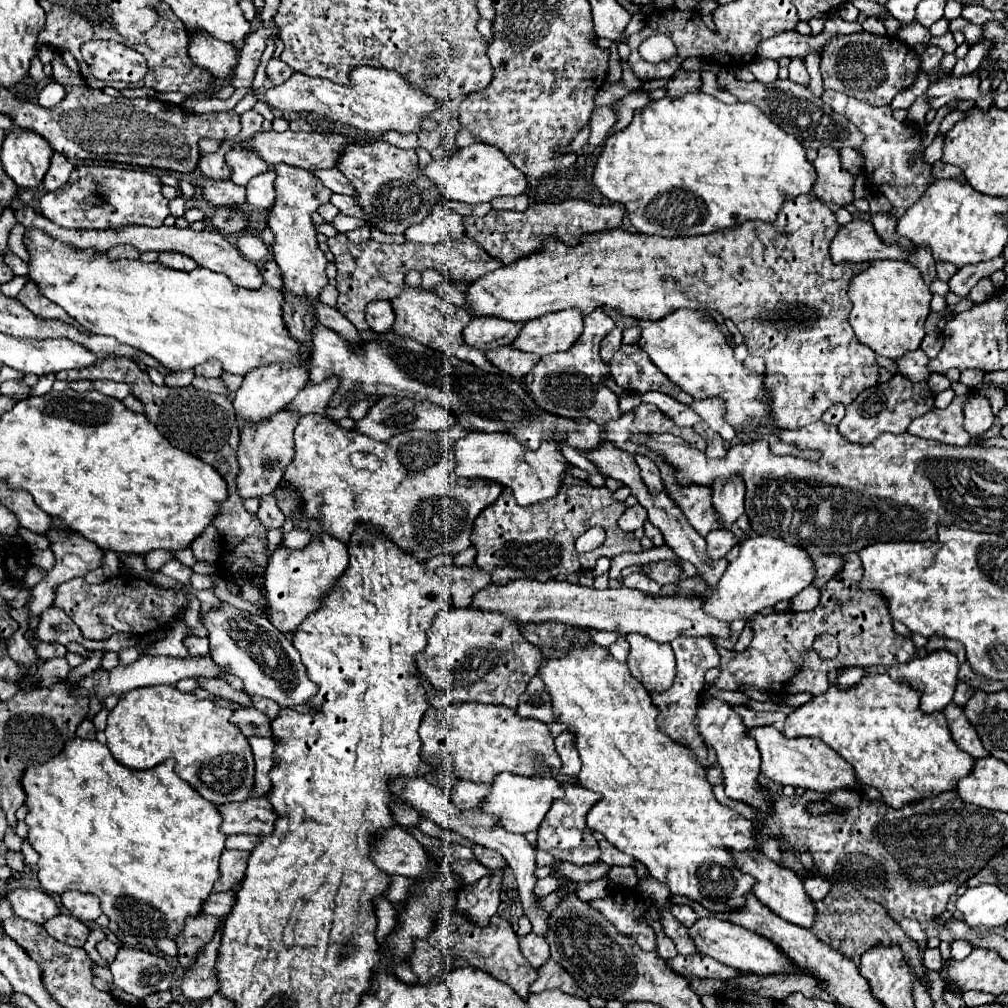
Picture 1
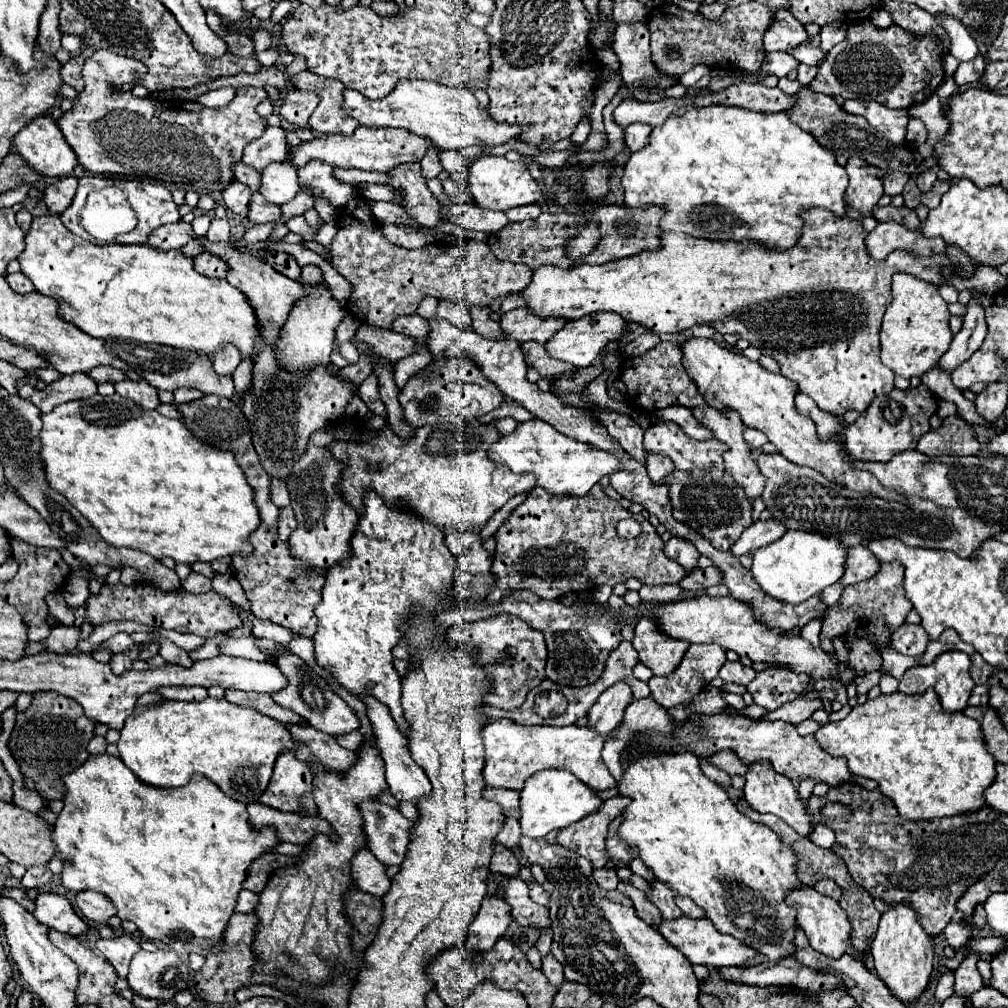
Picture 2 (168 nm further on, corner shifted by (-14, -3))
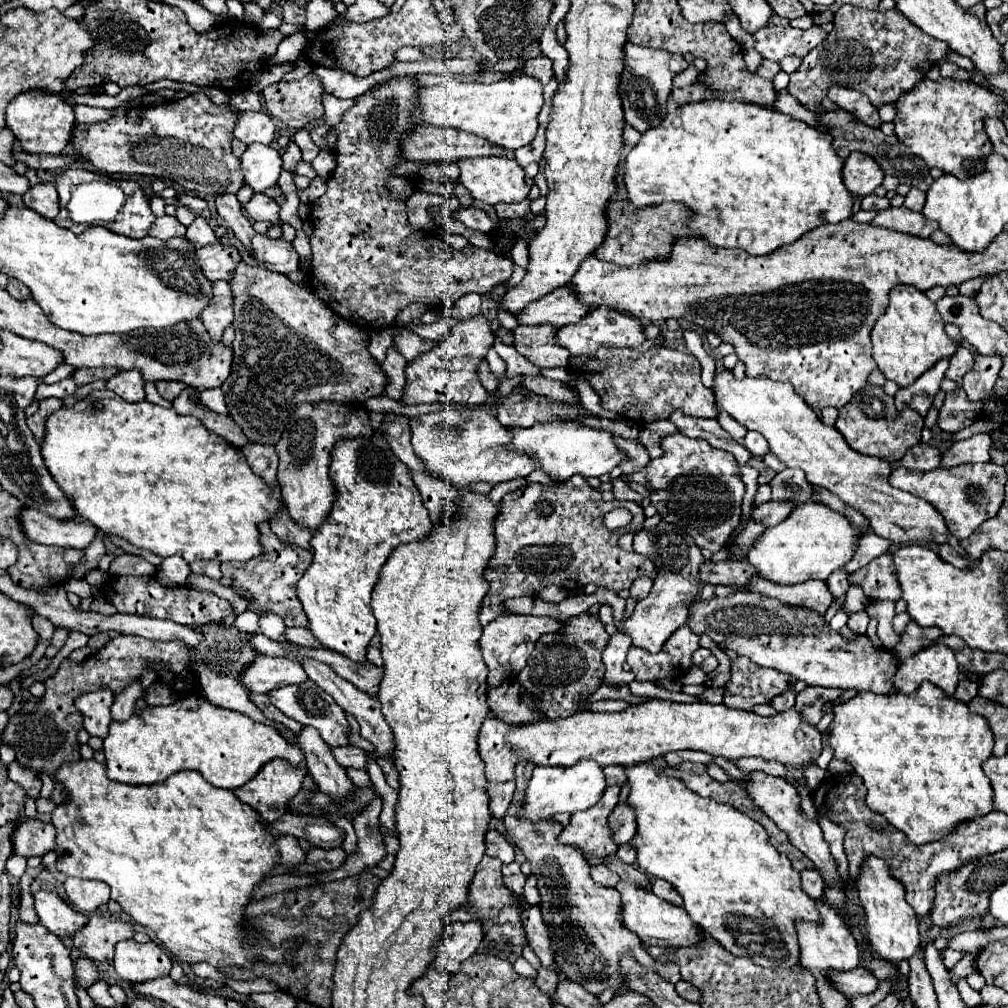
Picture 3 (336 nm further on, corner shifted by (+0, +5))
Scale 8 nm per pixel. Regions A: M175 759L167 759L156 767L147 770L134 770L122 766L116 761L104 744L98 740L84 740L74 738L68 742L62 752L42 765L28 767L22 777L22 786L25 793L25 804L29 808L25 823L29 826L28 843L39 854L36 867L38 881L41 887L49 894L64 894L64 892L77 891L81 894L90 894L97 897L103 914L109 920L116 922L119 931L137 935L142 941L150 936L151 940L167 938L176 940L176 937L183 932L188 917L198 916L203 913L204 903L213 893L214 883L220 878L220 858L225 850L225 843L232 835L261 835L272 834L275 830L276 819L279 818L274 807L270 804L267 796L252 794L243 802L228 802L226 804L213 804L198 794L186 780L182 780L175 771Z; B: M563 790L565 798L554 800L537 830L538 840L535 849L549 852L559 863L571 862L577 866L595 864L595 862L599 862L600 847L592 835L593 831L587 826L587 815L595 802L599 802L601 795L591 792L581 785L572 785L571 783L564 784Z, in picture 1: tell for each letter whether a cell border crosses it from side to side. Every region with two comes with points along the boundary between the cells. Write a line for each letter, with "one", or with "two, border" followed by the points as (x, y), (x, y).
A: two, border (217, 805), (217, 810), (222, 818), (219, 829), (228, 836)
B: one

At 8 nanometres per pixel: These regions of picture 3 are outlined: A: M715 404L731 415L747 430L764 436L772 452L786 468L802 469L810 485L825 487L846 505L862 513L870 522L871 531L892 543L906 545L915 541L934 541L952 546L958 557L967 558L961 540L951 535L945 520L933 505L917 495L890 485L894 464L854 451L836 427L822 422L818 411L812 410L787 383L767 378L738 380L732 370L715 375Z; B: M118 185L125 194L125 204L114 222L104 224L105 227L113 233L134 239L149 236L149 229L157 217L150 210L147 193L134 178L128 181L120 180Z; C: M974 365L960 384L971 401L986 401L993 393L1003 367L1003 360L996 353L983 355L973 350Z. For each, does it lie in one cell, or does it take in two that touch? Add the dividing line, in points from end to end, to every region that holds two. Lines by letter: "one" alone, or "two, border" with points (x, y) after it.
A: one
B: one
C: one

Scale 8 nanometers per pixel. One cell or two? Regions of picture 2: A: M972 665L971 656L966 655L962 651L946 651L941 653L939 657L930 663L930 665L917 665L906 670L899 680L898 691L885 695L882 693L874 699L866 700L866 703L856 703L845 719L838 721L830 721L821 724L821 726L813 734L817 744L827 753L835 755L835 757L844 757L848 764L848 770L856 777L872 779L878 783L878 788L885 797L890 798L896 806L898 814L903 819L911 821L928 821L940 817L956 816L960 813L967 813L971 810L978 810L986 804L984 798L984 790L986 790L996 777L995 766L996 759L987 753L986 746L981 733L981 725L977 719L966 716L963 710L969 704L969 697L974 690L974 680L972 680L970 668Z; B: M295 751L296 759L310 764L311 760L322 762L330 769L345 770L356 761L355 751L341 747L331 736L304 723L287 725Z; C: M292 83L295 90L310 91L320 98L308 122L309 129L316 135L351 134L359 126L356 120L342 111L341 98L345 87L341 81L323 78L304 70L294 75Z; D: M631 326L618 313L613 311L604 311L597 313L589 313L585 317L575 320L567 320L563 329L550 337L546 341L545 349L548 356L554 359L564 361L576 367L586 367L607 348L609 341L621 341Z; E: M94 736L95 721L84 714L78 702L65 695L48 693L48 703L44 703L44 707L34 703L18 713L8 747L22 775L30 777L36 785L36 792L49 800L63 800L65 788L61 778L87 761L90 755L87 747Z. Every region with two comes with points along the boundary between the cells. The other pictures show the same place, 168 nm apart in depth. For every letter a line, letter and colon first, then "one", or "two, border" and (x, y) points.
A: two, border (898, 691), (915, 694), (930, 687), (937, 694), (939, 703), (946, 712), (962, 712)
B: one
C: one
D: one
E: one

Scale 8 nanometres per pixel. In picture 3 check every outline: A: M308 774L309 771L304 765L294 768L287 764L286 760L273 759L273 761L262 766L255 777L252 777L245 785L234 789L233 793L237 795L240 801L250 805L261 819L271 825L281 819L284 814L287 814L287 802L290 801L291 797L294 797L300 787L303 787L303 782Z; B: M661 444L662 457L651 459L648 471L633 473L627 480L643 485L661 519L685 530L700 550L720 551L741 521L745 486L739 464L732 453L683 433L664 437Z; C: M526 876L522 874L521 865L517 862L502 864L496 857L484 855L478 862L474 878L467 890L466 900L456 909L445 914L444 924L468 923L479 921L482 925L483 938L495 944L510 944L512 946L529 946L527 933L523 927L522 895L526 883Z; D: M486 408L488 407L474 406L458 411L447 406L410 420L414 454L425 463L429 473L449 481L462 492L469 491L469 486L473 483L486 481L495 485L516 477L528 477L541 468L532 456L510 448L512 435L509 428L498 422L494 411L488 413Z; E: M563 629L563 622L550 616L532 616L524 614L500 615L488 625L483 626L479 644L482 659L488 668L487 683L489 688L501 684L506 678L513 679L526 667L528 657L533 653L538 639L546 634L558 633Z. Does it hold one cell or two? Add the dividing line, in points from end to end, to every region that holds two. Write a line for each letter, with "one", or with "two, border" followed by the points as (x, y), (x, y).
A: one
B: one
C: two, border (503, 864), (500, 867), (503, 883), (512, 891), (521, 894)
D: one
E: one

